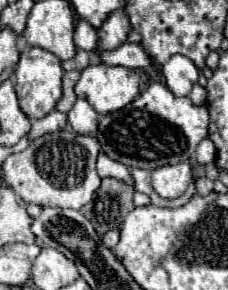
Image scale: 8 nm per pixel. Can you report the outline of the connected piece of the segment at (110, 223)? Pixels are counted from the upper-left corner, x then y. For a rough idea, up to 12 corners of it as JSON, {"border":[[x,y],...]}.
{"border":[[103,179],[83,215],[99,235],[133,211],[135,187]]}

